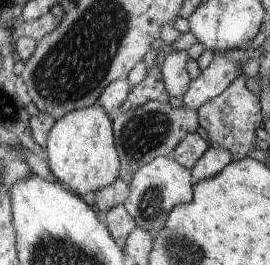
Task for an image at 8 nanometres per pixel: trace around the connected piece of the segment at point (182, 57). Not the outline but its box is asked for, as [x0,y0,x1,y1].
[161,50,192,99]

